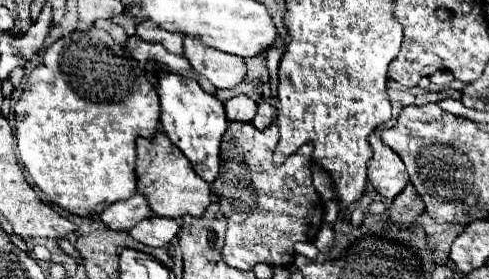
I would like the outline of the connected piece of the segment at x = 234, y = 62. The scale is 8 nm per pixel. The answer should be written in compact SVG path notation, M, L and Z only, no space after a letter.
M185 37L183 55L199 75L215 85L215 89L231 89L245 79L245 61L241 57L207 49L199 45L199 41L191 41L191 37Z

